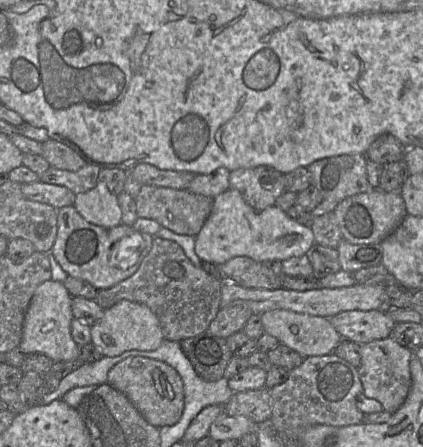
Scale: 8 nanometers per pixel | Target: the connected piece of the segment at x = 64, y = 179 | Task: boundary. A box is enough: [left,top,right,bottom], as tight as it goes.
[39,165,101,195]

